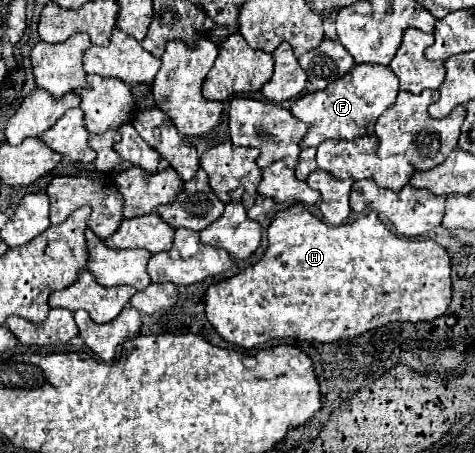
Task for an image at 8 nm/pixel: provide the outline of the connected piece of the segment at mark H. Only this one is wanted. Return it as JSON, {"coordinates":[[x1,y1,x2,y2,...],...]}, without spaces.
{"coordinates":[[294,204,274,216,264,256,236,276,208,286,204,304,208,322,226,342,254,348,274,338,336,342,390,322,428,322,448,310,450,286,450,258,434,240,400,238,376,214,366,214,350,224,330,226,312,216,302,204]]}

